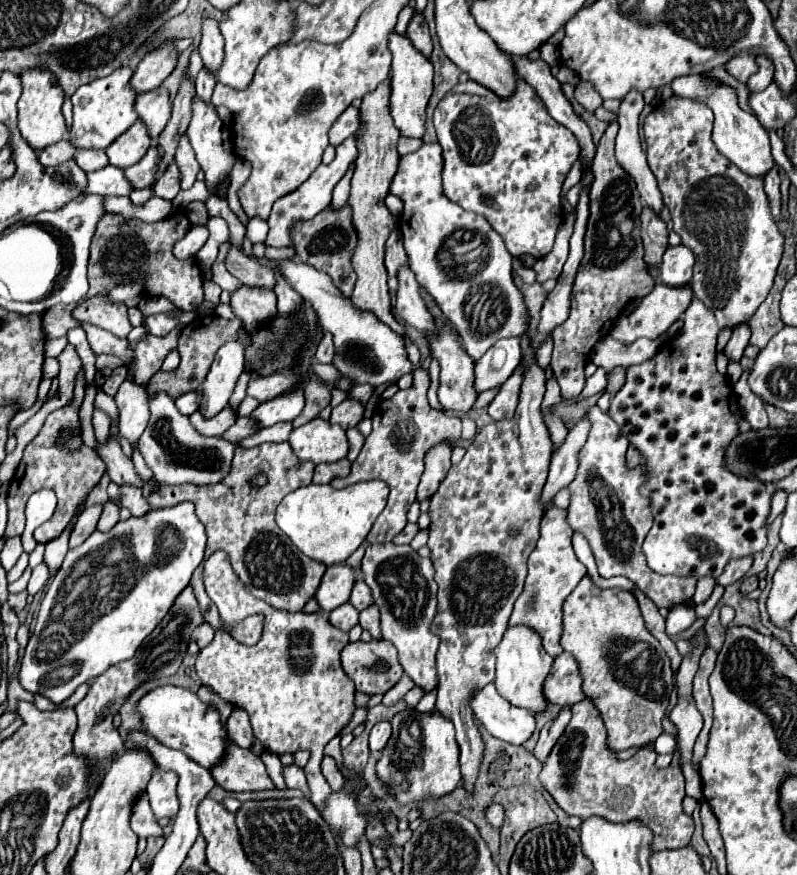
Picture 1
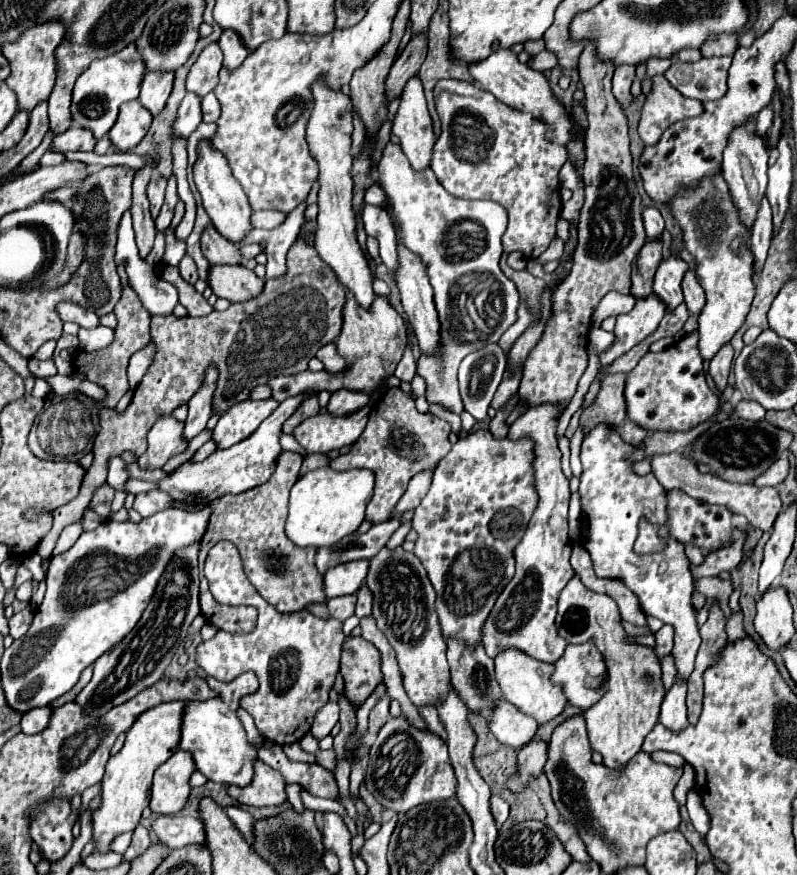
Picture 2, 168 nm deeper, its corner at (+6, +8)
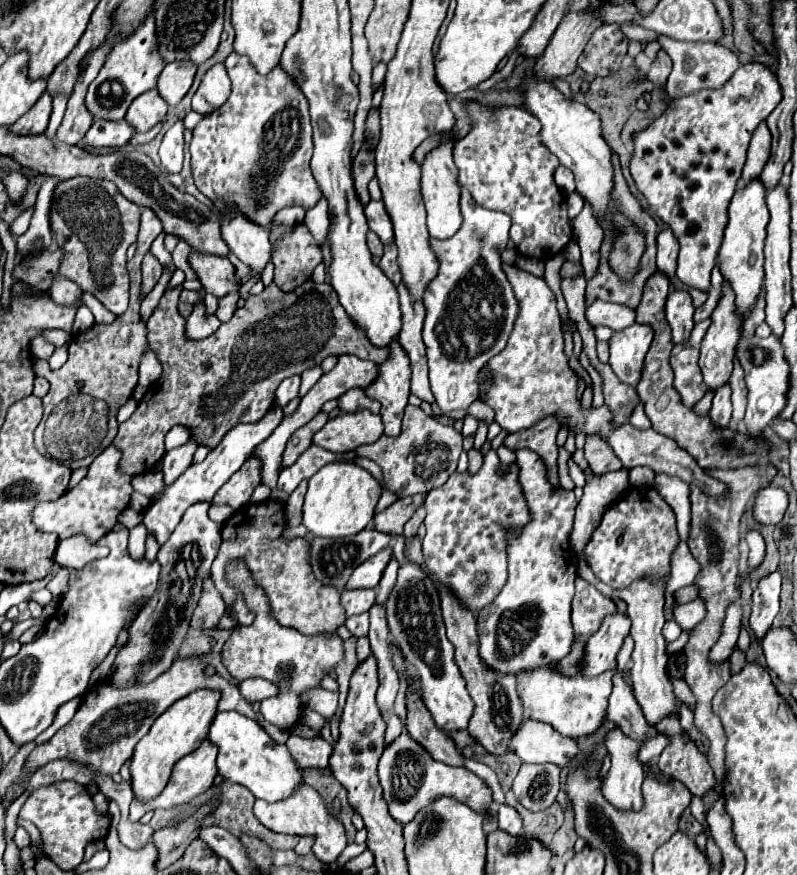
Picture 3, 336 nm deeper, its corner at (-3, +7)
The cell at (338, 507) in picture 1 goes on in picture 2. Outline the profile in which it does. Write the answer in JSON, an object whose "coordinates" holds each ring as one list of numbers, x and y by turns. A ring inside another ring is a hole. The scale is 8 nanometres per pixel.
{"coordinates":[[322,467,306,473,290,489,286,535,298,547,330,547,346,535,358,531,372,495,374,471,370,469,332,471,330,467]]}

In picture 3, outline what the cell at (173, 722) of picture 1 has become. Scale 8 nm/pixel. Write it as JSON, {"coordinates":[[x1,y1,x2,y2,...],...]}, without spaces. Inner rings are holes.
{"coordinates":[[217,712,207,740,219,746,219,774,229,782,249,788,255,798,261,798,265,802,279,802,289,798,293,790,303,784,301,766,295,762,287,746,277,742,273,744,271,736,259,724,255,724,255,720,239,712]]}

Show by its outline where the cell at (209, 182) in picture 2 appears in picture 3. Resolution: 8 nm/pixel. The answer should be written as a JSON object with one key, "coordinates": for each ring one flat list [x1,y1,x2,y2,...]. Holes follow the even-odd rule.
{"coordinates":[[227,214,221,222,221,232,229,250,251,268,253,276,261,276,265,266,271,262,267,228,251,224,245,216]]}

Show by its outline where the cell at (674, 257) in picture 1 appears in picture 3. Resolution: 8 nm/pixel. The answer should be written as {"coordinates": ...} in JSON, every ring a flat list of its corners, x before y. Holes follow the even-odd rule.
{"coordinates":[[671,292,667,298,667,322,671,326,671,334,673,334,673,344,683,344,689,346,689,336,693,330,693,304,691,298,687,296,687,292]]}

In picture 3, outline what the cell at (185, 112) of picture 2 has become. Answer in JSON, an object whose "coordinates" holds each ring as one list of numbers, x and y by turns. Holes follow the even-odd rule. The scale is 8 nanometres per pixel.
{"coordinates":[[175,122,167,132,159,148,159,160,161,166,169,174,179,174,181,164,183,164,183,122]]}

